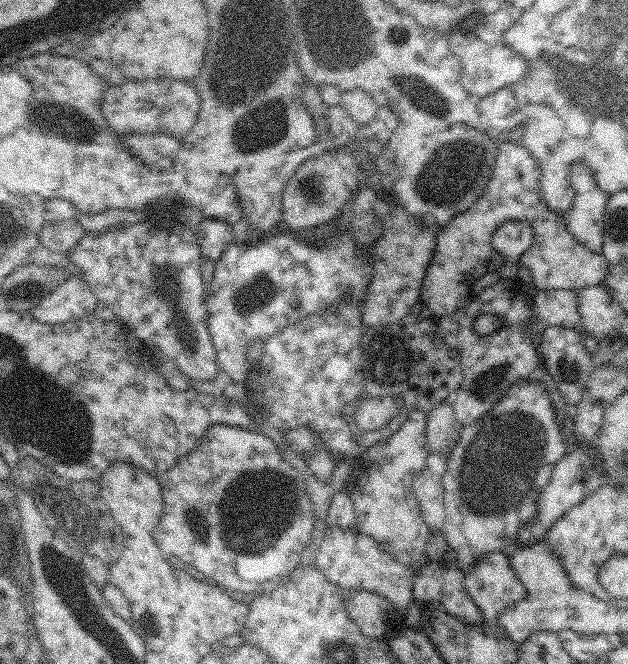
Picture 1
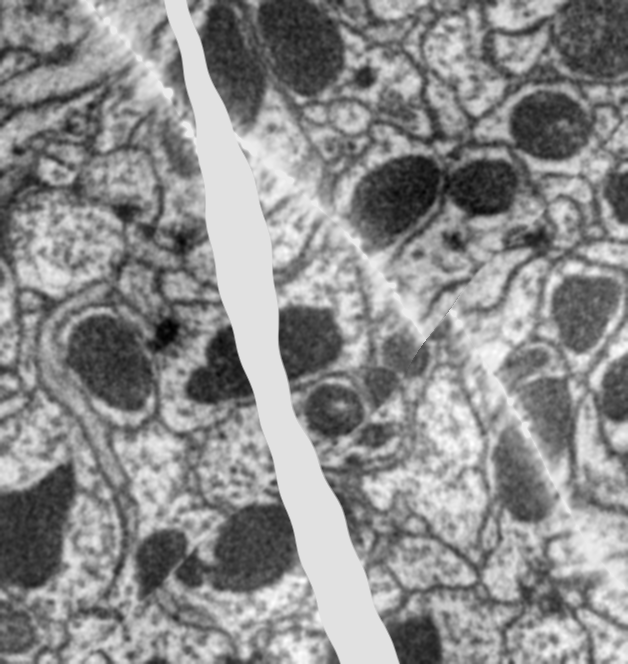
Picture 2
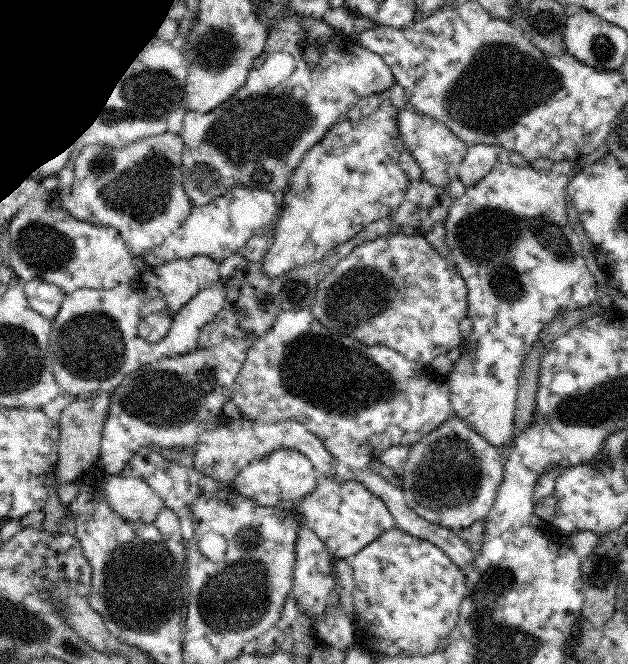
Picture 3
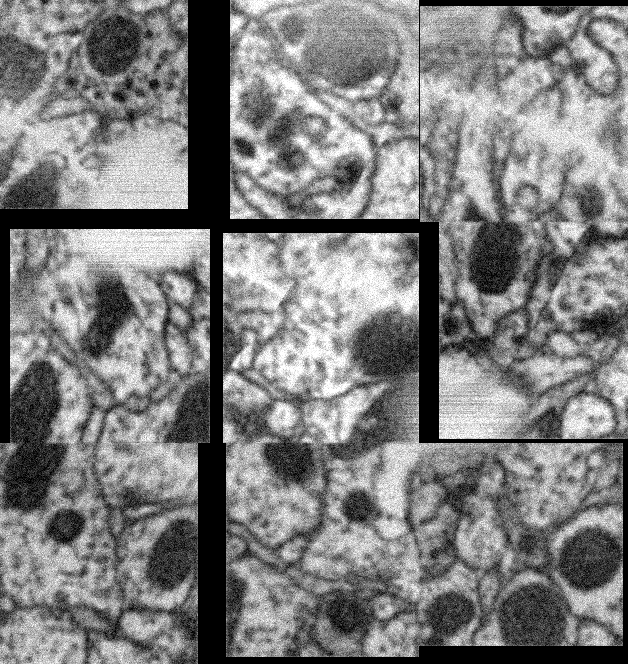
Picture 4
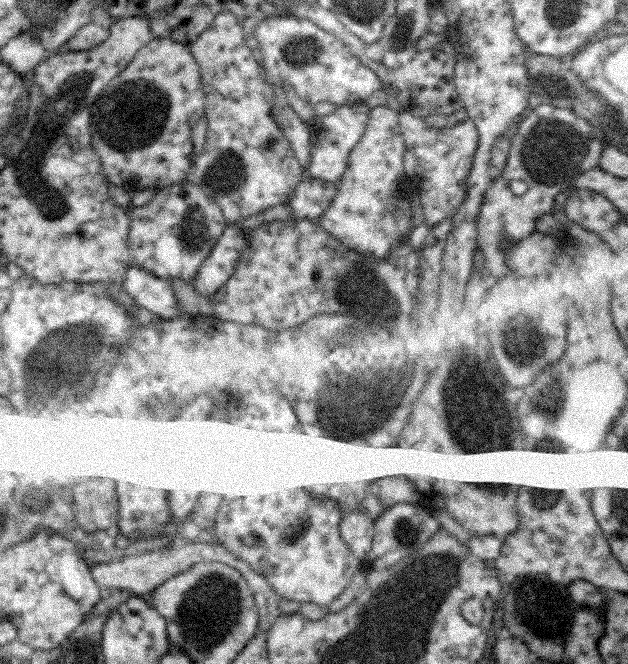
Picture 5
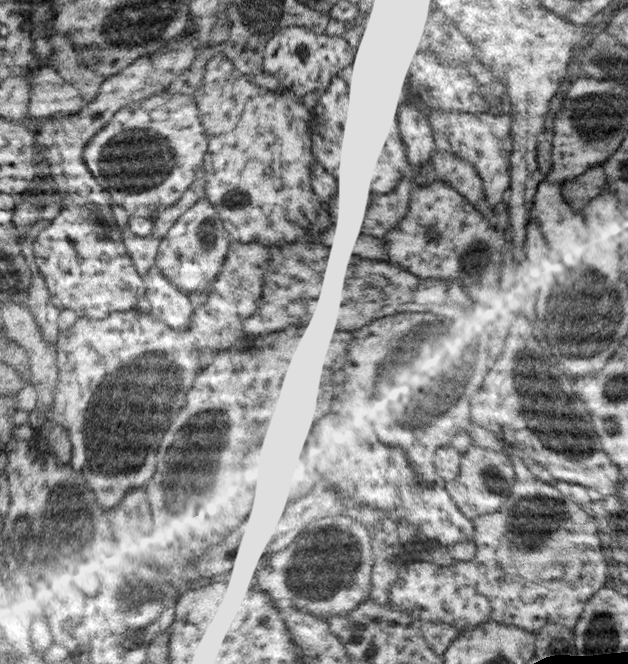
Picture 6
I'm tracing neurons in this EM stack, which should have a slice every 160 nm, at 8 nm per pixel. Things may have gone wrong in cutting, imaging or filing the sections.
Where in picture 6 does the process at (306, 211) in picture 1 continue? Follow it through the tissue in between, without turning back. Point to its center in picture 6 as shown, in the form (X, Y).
(335, 138)

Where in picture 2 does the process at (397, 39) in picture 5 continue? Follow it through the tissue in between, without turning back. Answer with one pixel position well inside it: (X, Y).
(351, 117)

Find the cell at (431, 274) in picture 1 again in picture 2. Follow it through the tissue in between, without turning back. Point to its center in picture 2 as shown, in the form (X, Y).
(465, 245)

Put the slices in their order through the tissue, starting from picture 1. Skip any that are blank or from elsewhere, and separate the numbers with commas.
1, 2, 3, 4, 5, 6

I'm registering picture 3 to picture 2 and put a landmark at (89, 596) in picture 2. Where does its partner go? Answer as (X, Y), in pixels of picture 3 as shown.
(607, 314)

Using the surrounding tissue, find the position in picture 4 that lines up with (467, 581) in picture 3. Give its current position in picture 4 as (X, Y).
(101, 501)

